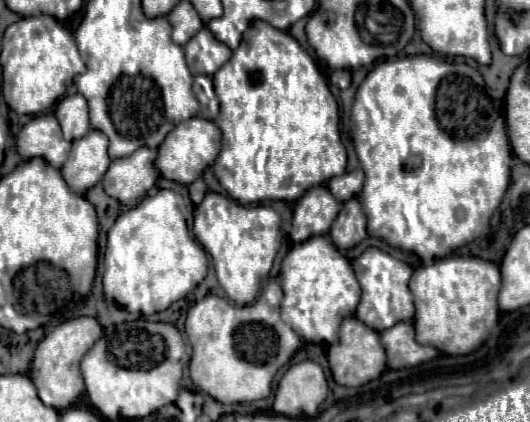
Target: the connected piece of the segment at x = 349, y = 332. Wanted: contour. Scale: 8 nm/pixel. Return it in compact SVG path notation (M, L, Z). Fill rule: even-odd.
M346 318L342 322L340 342L336 346L332 346L332 354L328 358L330 358L330 368L334 374L334 380L342 386L362 386L370 380L376 380L386 368L386 352L380 346L378 334L356 318Z

